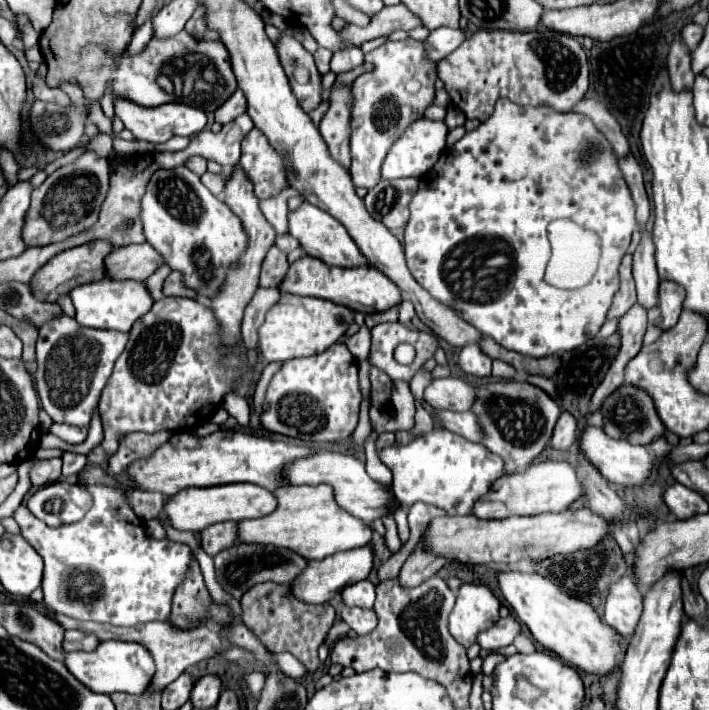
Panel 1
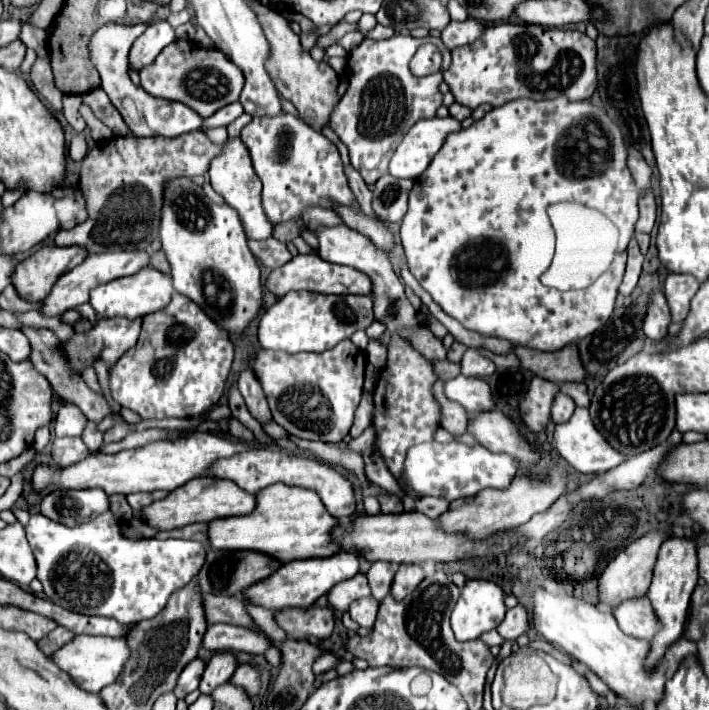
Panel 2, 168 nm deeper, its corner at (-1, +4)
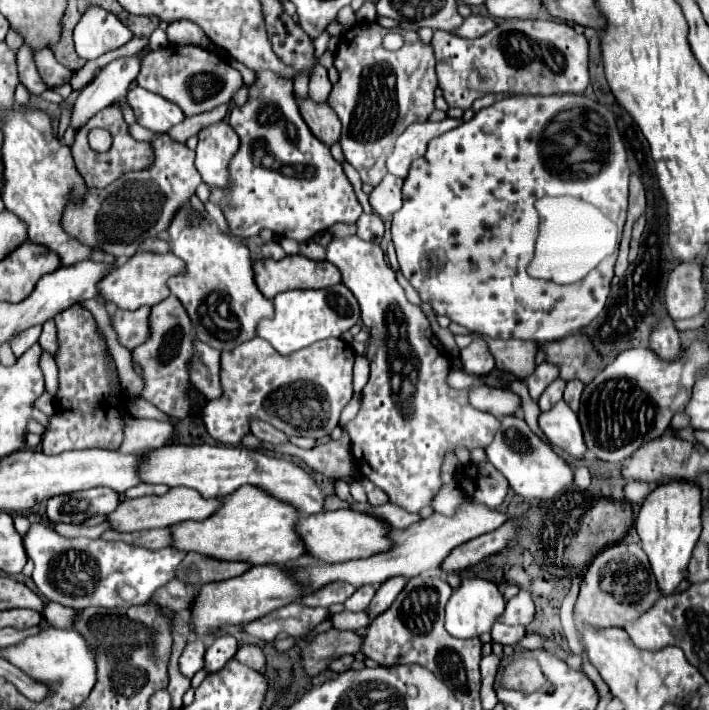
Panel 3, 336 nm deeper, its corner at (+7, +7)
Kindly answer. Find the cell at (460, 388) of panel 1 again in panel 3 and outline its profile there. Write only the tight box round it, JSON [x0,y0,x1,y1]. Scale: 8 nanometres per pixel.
[469,385,519,417]

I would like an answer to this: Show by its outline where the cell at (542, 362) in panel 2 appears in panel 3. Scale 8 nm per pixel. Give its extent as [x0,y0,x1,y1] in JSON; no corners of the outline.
[539,335,601,383]

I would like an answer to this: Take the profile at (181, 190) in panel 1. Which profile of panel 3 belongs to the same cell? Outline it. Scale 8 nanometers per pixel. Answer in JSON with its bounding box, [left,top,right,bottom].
[169,203,273,351]

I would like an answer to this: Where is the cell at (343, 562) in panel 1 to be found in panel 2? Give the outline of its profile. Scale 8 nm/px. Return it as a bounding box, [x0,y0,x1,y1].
[243,552,359,612]

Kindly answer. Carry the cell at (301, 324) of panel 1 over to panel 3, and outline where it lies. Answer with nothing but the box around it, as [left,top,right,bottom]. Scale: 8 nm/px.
[257,283,361,355]

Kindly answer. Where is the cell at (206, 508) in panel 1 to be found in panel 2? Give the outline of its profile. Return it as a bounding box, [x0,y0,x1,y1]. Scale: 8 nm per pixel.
[141,478,255,530]

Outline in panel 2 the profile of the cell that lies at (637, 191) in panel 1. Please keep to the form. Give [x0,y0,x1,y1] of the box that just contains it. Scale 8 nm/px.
[637,194,655,234]

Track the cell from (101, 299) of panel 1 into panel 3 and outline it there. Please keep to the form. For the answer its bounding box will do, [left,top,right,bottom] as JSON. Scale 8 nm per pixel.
[97,251,185,311]

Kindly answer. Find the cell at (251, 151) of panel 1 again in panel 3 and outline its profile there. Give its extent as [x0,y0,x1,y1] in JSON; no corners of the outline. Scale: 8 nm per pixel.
[209,71,363,241]

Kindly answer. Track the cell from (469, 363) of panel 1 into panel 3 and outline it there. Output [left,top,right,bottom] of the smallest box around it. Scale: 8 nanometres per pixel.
[461,339,495,375]

